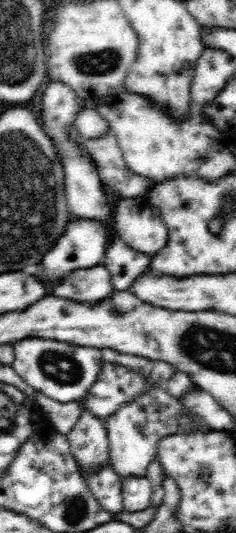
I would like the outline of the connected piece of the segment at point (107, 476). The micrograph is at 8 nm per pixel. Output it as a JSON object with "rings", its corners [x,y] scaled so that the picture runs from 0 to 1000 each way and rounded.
{"rings":[[[466,869],[445,874],[415,889],[394,889],[369,902],[390,931],[407,934],[407,942],[424,946],[432,955],[492,970],[530,959],[525,929],[517,923],[517,901],[500,891],[475,886]]]}

